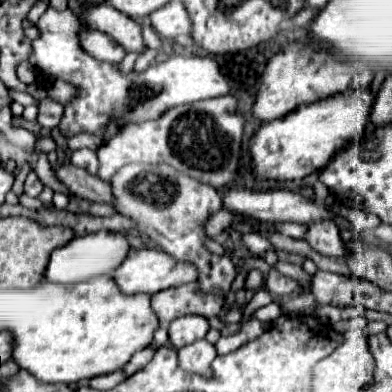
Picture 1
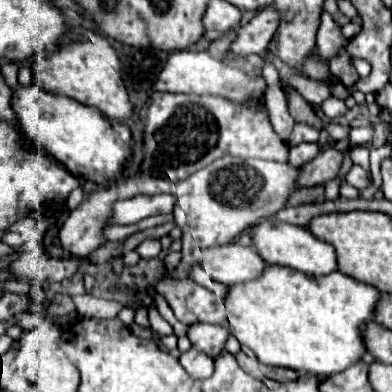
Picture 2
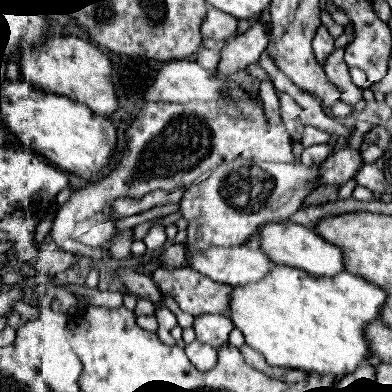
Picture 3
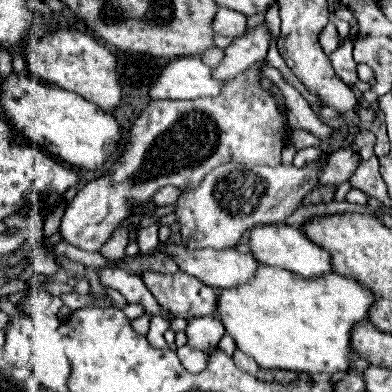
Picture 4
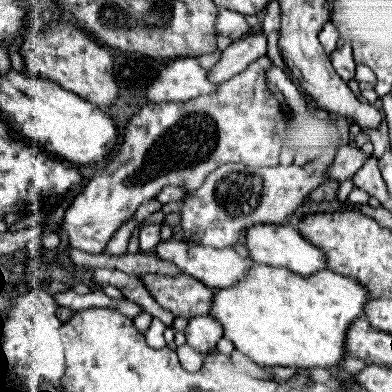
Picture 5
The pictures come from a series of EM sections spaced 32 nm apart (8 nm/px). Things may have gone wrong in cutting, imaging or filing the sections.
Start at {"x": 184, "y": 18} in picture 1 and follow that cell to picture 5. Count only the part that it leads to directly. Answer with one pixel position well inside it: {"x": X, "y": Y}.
{"x": 230, "y": 24}

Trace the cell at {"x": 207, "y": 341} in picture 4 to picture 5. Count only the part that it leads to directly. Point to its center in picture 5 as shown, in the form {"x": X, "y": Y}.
{"x": 203, "y": 332}

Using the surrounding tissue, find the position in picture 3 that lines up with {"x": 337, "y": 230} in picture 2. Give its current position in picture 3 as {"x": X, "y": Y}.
{"x": 348, "y": 233}

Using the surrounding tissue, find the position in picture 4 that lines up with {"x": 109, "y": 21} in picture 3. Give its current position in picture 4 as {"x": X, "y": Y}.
{"x": 117, "y": 18}

